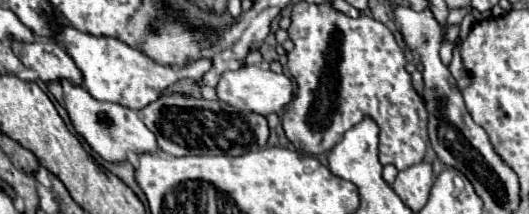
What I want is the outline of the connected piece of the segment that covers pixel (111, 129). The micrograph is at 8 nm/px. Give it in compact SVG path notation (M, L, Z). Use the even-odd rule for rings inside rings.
M62 81L62 89L64 89L64 101L66 101L66 111L76 127L76 131L90 143L90 147L102 155L106 161L110 163L124 163L128 159L128 153L158 153L158 141L154 139L154 133L150 129L146 129L146 125L142 123L140 115L136 111L130 111L122 105L116 103L104 103L94 99L84 87L76 87L70 85L68 81Z

